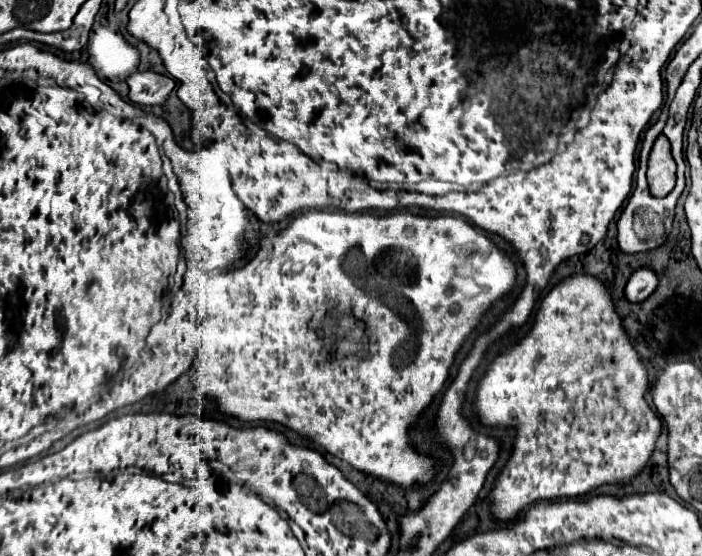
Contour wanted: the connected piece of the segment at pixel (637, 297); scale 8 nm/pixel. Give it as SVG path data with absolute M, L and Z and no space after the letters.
M642 267L632 273L624 295L630 303L642 303L644 299L650 297L650 293L656 289L656 285L658 285L658 275L652 269Z

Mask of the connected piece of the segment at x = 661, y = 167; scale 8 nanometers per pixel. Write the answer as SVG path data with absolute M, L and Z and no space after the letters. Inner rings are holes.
M660 135L650 151L646 179L650 185L650 193L654 197L664 197L674 189L676 183L676 163L670 153L670 143L664 135Z

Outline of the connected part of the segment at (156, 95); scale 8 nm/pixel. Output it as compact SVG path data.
M138 71L126 83L130 89L128 97L136 105L162 105L176 85L170 77L154 71Z

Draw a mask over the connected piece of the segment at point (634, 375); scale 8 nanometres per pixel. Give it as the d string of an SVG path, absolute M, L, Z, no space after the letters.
M590 275L564 279L544 297L530 337L508 344L488 367L474 403L482 425L516 429L512 457L492 491L494 515L512 519L538 499L576 497L604 483L630 483L646 467L662 425L644 399L648 391L646 369L628 341L604 281Z

